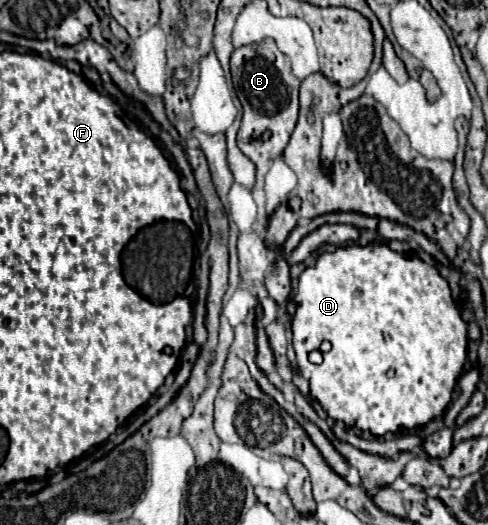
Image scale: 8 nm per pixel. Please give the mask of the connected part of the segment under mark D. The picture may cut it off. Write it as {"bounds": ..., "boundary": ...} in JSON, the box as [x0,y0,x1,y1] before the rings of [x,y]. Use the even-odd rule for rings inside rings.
{"bounds":[292,243,466,437],"boundary":[[[386,243],[384,245],[350,245],[350,247],[338,247],[332,253],[322,253],[314,267],[306,267],[298,277],[298,289],[296,289],[296,313],[292,317],[292,333],[294,333],[294,351],[298,361],[298,371],[304,379],[310,383],[310,395],[322,405],[322,409],[332,417],[334,421],[342,421],[348,427],[356,427],[360,431],[368,431],[376,437],[384,433],[398,433],[400,427],[406,427],[408,431],[432,421],[434,417],[442,415],[446,405],[452,399],[454,385],[458,377],[462,375],[464,363],[466,363],[466,323],[460,317],[460,309],[456,307],[448,281],[434,269],[432,265],[426,265],[418,257],[404,257],[402,253],[392,251]],[[328,339],[332,343],[332,349],[324,353],[322,365],[314,365],[308,361],[308,353],[318,349],[320,343]]]}

